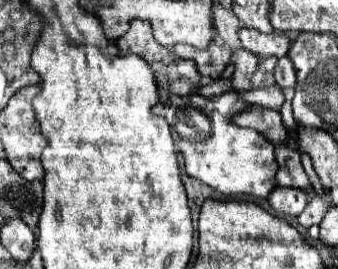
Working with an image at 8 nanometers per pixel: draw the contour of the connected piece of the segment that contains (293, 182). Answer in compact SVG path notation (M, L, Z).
M275 146L275 154L279 160L279 172L277 180L281 186L301 186L307 188L309 178L301 166L299 152L295 152L289 146Z

